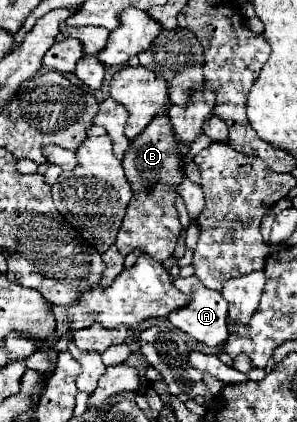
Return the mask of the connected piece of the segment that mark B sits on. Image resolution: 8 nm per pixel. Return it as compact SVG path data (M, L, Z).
M161 112L161 116L155 116L153 122L145 128L145 132L141 132L131 142L129 152L123 158L125 176L129 178L129 184L135 194L127 206L127 214L115 240L115 246L119 248L121 256L127 256L133 250L141 250L163 262L173 254L177 236L181 232L181 222L173 206L177 194L175 188L181 182L181 172L177 172L177 160L181 160L177 138L173 136L173 128L169 124L167 114Z

